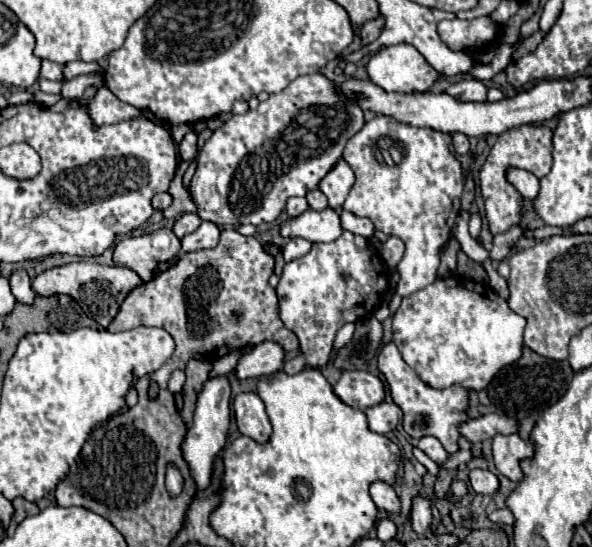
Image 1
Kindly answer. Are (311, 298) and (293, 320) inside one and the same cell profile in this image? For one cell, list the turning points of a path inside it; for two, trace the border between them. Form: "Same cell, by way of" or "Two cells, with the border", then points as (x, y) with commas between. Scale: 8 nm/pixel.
Same cell, by way of (297, 298)

